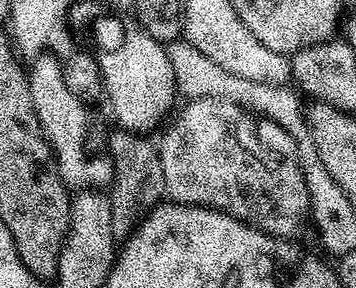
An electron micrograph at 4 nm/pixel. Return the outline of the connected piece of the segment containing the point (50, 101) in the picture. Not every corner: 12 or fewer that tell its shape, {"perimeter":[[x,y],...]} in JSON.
{"perimeter":[[62,60],[29,67],[43,138],[63,184],[110,186],[110,160],[85,151],[88,106],[65,84]]}

